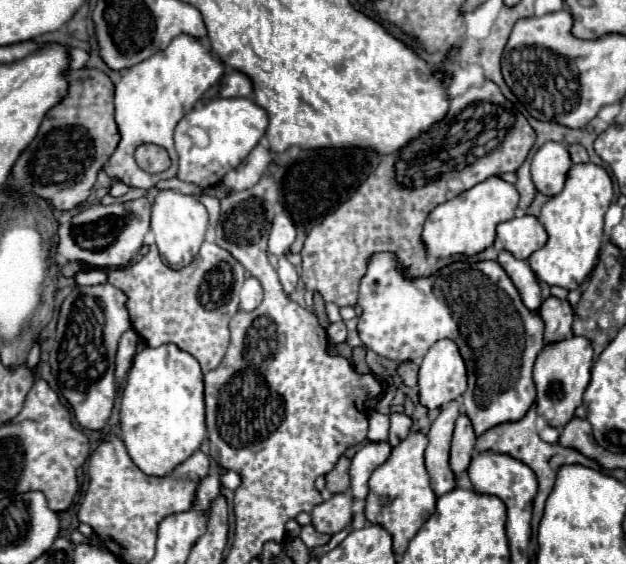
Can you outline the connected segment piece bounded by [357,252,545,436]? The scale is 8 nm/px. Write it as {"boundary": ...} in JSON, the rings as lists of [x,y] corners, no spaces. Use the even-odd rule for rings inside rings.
{"boundary":[[[377,252],[369,258],[367,272],[359,286],[359,306],[363,314],[359,318],[357,330],[361,342],[383,358],[395,362],[419,362],[425,352],[443,338],[451,338],[465,360],[469,386],[463,394],[463,410],[469,416],[477,436],[503,424],[521,420],[537,398],[533,382],[533,364],[543,348],[545,324],[539,312],[531,312],[513,286],[507,272],[495,262],[453,262],[431,276],[411,278],[405,276],[405,266],[397,260],[393,252]]]}

